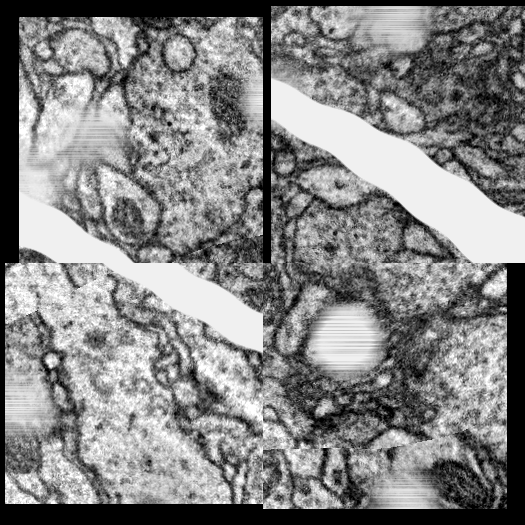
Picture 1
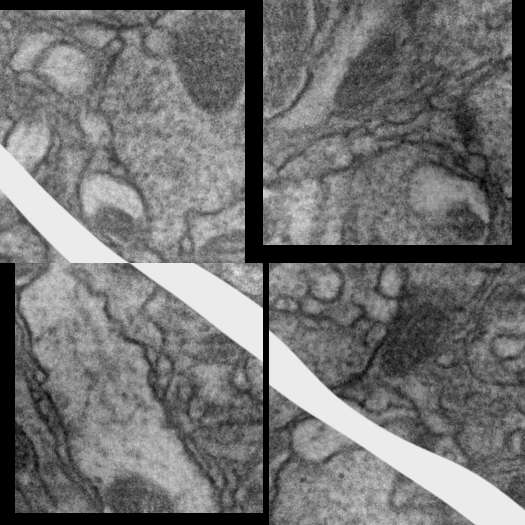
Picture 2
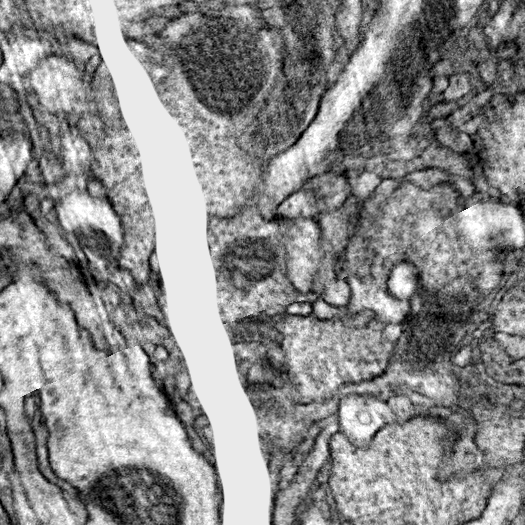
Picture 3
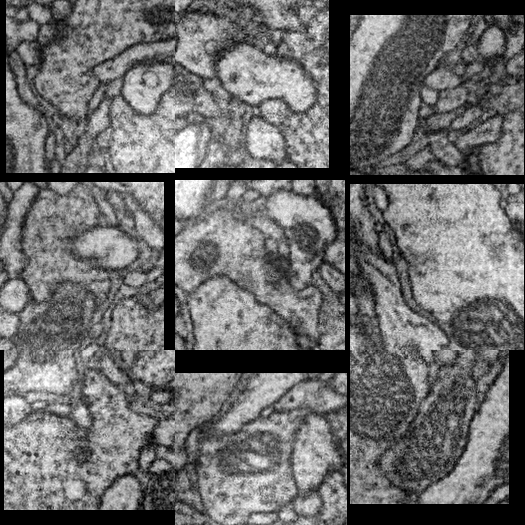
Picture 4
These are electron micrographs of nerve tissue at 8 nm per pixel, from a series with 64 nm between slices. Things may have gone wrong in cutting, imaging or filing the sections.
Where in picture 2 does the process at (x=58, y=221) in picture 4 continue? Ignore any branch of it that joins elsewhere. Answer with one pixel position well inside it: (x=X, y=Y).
(x=375, y=193)

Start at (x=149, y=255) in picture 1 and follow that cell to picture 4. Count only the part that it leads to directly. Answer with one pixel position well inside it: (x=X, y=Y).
(x=334, y=278)

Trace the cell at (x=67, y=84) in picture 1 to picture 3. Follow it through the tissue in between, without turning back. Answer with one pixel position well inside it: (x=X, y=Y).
(x=7, y=160)

